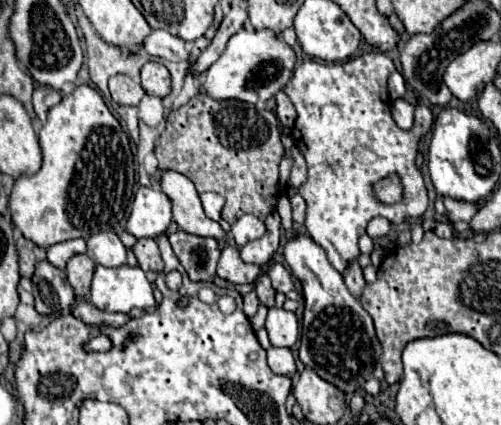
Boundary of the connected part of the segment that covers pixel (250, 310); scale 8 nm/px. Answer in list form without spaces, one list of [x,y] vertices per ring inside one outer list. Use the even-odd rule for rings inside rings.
[[[250,291],[250,293],[244,295],[244,313],[246,313],[248,319],[252,319],[252,317],[256,315],[258,305],[260,305],[260,303],[258,303],[258,297],[256,297],[254,291]]]

